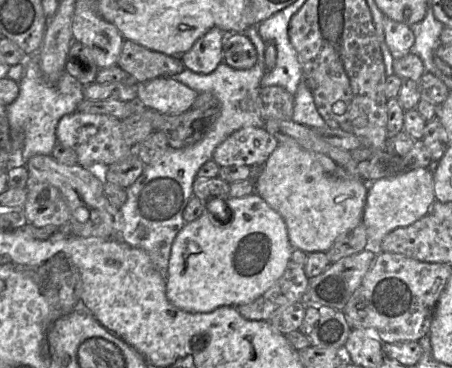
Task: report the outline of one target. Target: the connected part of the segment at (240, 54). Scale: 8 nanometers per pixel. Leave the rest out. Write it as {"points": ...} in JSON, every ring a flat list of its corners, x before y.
{"points":[[229,33,223,42,223,62,235,69,250,69,257,62,257,51,244,33]]}

